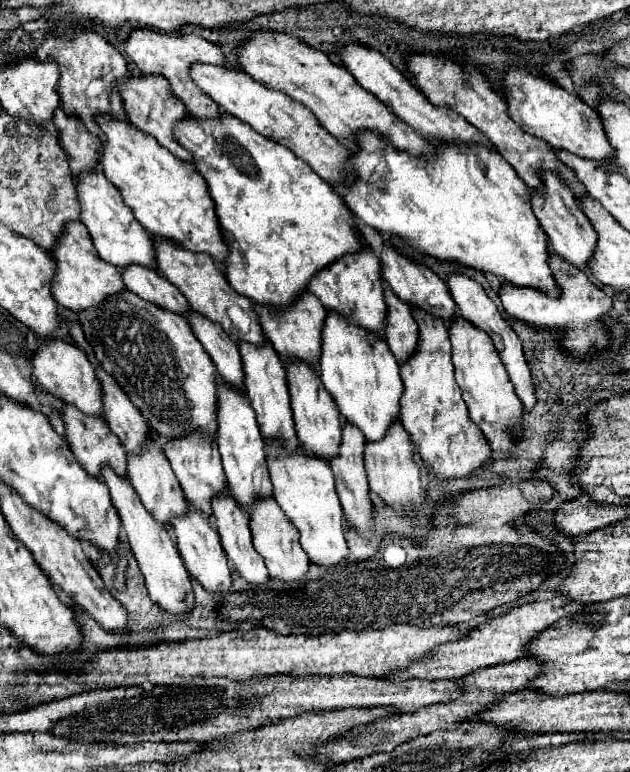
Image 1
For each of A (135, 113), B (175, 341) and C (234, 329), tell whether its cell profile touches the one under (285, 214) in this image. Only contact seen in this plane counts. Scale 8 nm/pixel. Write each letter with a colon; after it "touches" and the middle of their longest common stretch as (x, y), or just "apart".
A: touches (179, 142)
B: apart
C: touches (234, 287)

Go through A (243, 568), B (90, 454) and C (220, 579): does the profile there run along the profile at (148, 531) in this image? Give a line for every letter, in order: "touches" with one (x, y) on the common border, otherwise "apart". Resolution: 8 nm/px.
A: apart
B: touches (113, 471)
C: touches (179, 553)

